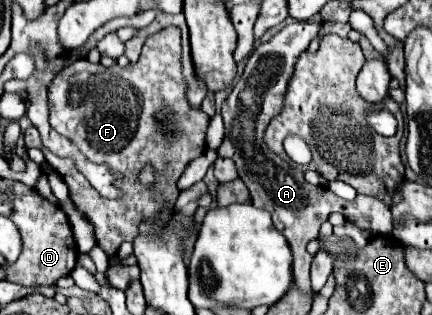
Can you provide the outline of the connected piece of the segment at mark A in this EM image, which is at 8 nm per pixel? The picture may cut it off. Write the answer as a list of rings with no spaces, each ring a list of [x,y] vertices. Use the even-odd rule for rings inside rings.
[[[320,18],[312,23],[292,22],[286,24],[280,32],[276,32],[268,42],[260,44],[248,58],[242,76],[234,82],[228,98],[222,104],[222,118],[224,118],[224,142],[216,150],[218,156],[228,156],[234,160],[238,176],[244,180],[246,188],[250,190],[252,204],[256,208],[264,208],[270,212],[272,222],[278,232],[284,234],[288,240],[292,254],[294,254],[294,278],[302,292],[312,294],[310,288],[310,262],[312,256],[306,252],[306,244],[318,236],[320,224],[328,220],[332,212],[340,212],[352,218],[360,228],[372,230],[374,234],[390,234],[393,230],[393,219],[389,206],[380,198],[358,194],[354,202],[342,200],[332,194],[324,186],[312,186],[304,180],[304,172],[292,168],[284,162],[278,154],[274,154],[268,144],[264,142],[264,130],[276,112],[282,108],[284,92],[288,86],[288,76],[292,76],[292,68],[300,56],[308,48],[308,44],[319,35],[326,20]],[[314,220],[314,222],[312,222]]]

